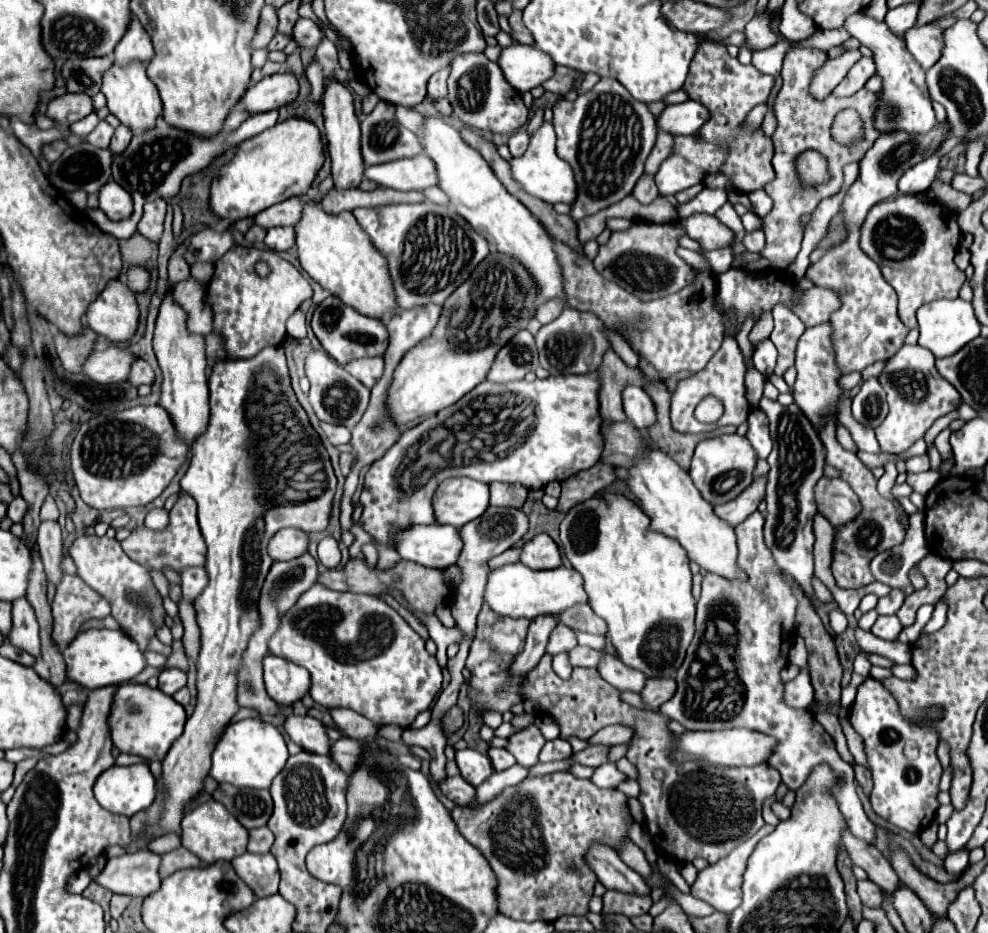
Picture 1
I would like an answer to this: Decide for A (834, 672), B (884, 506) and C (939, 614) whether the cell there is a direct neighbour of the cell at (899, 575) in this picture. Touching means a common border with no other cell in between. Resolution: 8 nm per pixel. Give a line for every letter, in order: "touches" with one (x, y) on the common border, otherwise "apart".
A: apart
B: touches (882, 551)
C: apart

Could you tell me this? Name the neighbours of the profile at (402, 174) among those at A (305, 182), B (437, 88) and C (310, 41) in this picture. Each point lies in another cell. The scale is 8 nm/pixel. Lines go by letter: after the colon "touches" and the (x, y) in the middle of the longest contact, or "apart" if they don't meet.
A: apart
B: apart
C: apart

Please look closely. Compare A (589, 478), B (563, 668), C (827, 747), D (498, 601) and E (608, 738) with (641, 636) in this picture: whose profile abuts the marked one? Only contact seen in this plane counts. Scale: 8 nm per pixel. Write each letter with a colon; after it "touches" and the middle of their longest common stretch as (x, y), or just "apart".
A: touches (580, 503)
B: apart
C: touches (685, 655)
D: touches (582, 582)
E: apart

